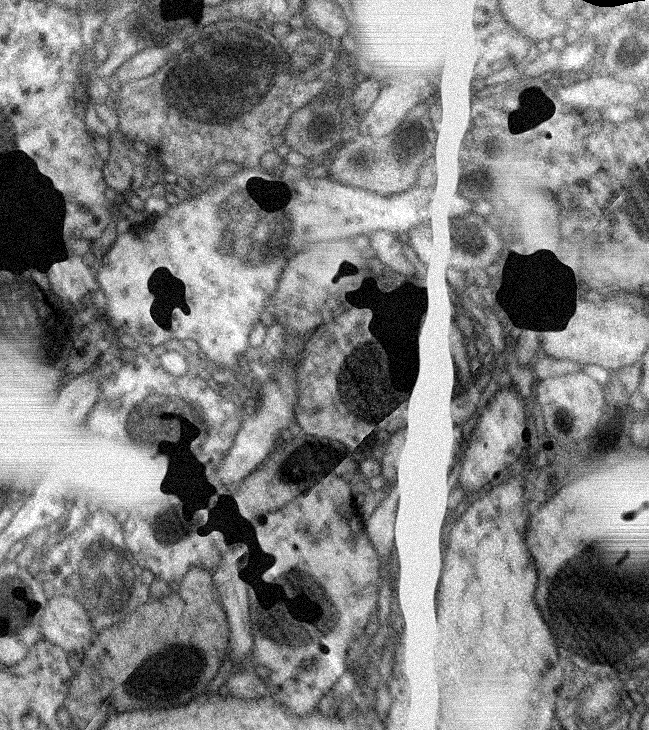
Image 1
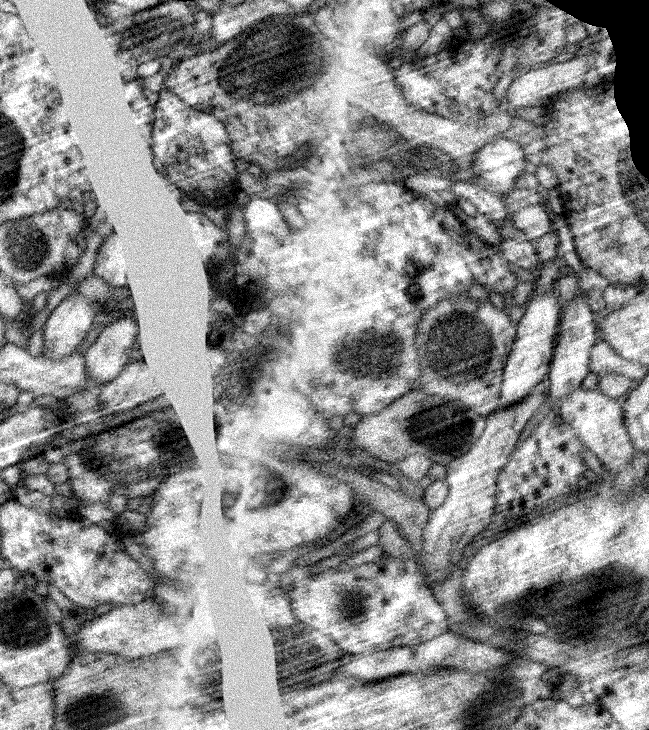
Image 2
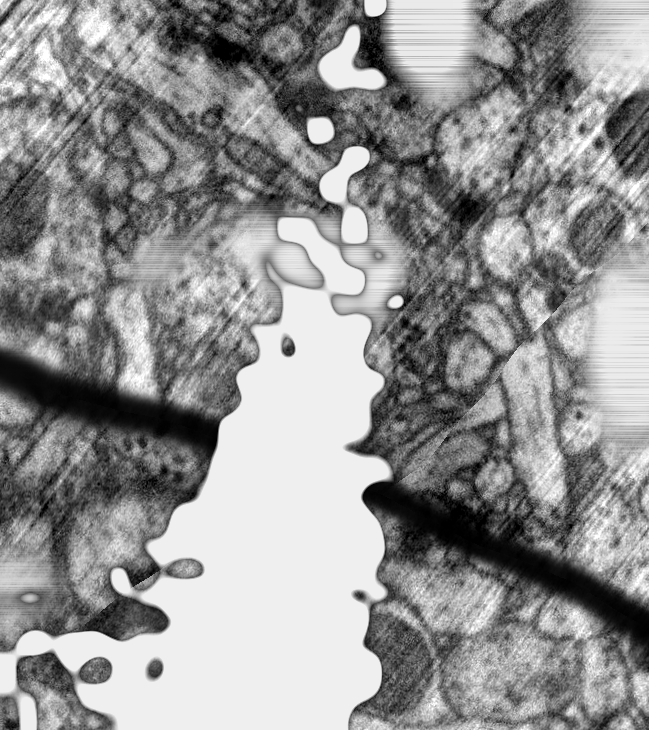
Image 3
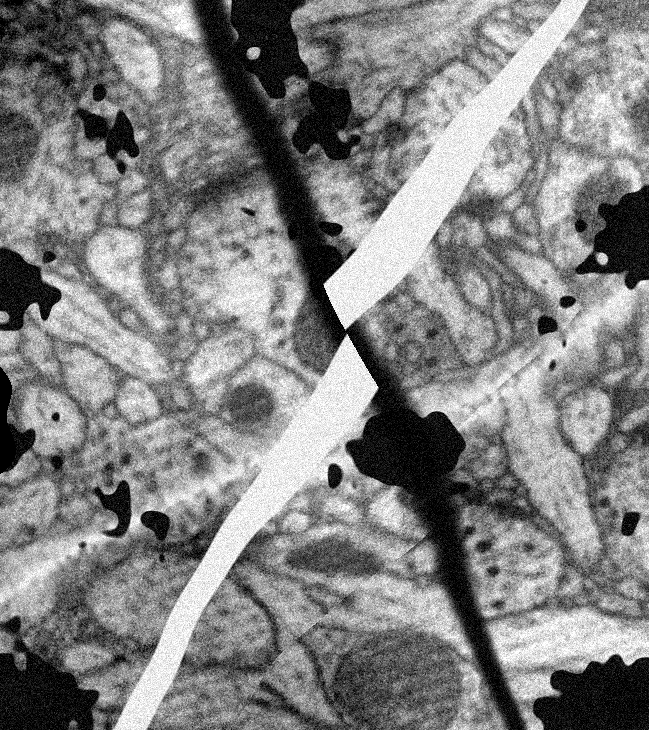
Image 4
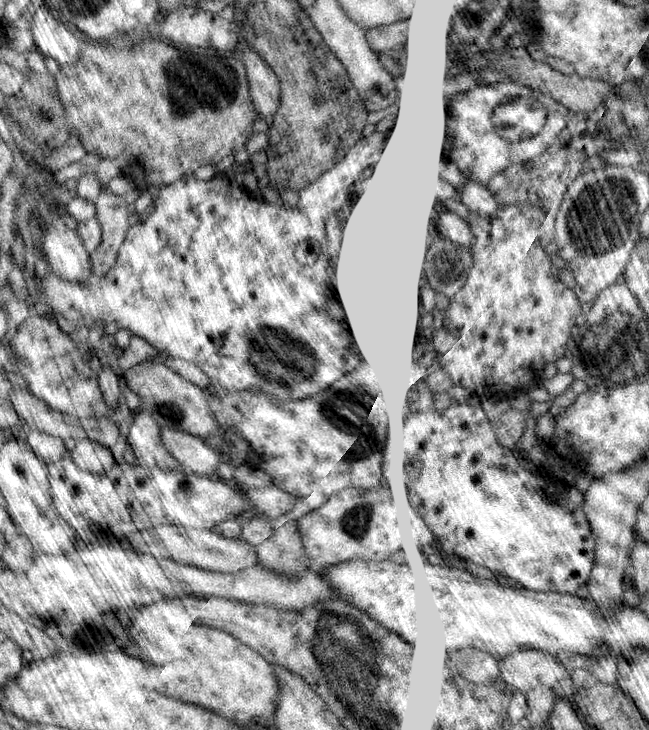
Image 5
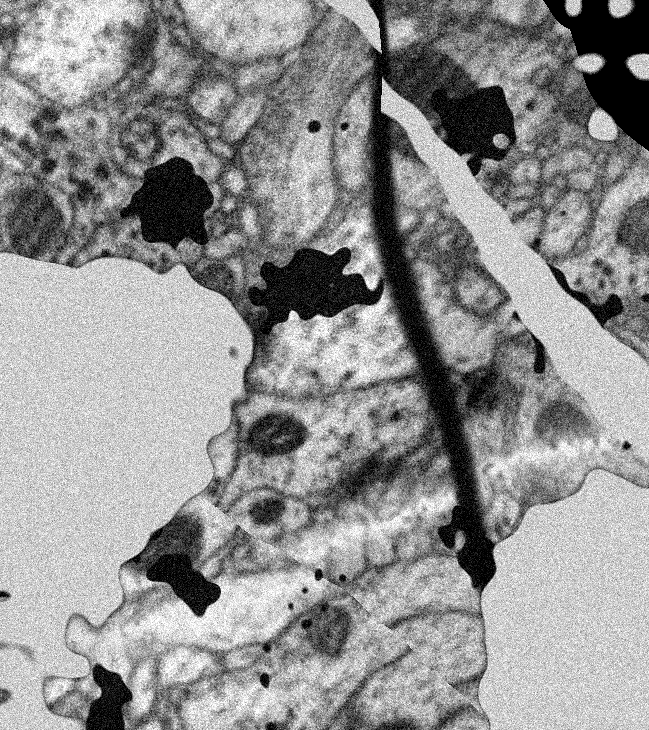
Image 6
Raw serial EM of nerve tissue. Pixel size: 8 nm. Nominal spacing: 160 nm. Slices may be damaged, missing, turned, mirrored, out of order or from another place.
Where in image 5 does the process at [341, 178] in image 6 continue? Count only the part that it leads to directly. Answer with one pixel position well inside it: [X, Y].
[265, 91]

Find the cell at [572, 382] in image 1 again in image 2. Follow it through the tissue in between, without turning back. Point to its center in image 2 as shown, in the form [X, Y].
[598, 423]

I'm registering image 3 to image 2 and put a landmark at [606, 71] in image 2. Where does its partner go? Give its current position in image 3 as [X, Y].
[59, 89]

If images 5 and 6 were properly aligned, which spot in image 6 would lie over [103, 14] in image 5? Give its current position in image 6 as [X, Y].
[510, 15]

